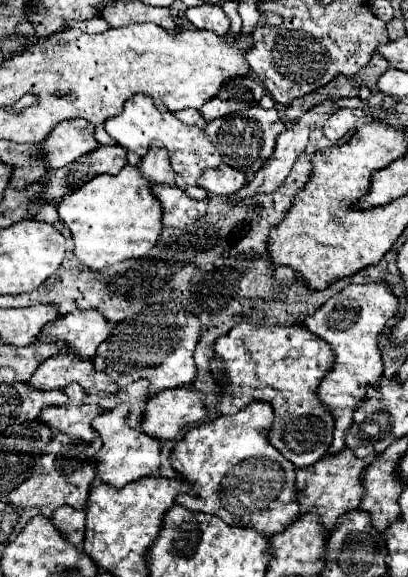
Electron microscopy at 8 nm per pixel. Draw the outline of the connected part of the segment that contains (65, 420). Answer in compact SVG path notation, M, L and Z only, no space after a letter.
M69 384L63 388L67 402L63 406L49 406L39 414L39 420L45 422L51 430L59 430L77 438L79 442L91 442L97 434L91 428L91 420L99 416L99 408L85 404L85 390L79 384Z

